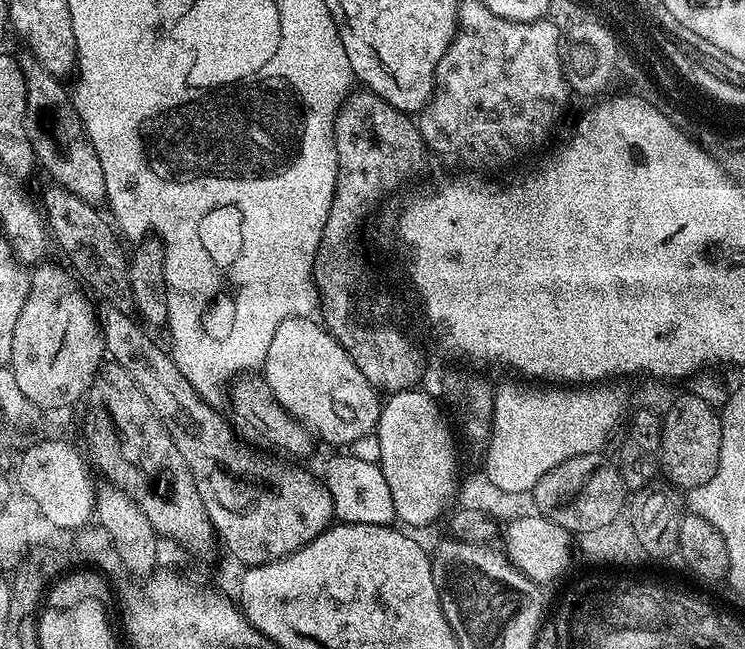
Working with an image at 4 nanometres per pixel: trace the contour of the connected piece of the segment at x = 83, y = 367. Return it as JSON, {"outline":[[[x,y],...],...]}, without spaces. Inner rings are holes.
{"outline":[[[41,263],[37,267],[41,268],[36,273],[34,271],[31,273],[32,289],[26,300],[26,306],[22,308],[22,314],[18,316],[18,323],[14,326],[14,346],[10,365],[14,382],[18,382],[22,394],[42,410],[68,408],[79,400],[81,403],[87,397],[89,386],[94,382],[96,373],[106,360],[98,314],[94,304],[92,308],[91,302],[88,301],[89,293],[67,267],[55,268],[48,263]]]}

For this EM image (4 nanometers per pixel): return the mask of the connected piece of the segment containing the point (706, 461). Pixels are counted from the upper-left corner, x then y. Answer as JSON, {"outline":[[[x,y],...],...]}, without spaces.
{"outline":[[[683,393],[684,396],[662,418],[662,464],[665,471],[668,470],[669,481],[684,490],[705,485],[717,473],[722,444],[719,411],[712,408],[702,397],[688,393]]]}

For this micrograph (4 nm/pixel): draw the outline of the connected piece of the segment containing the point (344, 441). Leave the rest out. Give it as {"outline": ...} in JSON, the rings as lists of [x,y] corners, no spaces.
{"outline":[[[291,316],[274,330],[274,339],[270,341],[270,350],[266,350],[262,379],[270,386],[276,401],[285,408],[303,428],[308,429],[317,441],[325,440],[328,444],[348,446],[352,442],[374,432],[380,410],[382,396],[358,370],[358,366],[348,357],[348,351],[339,340],[324,327],[323,323],[307,316]]]}

